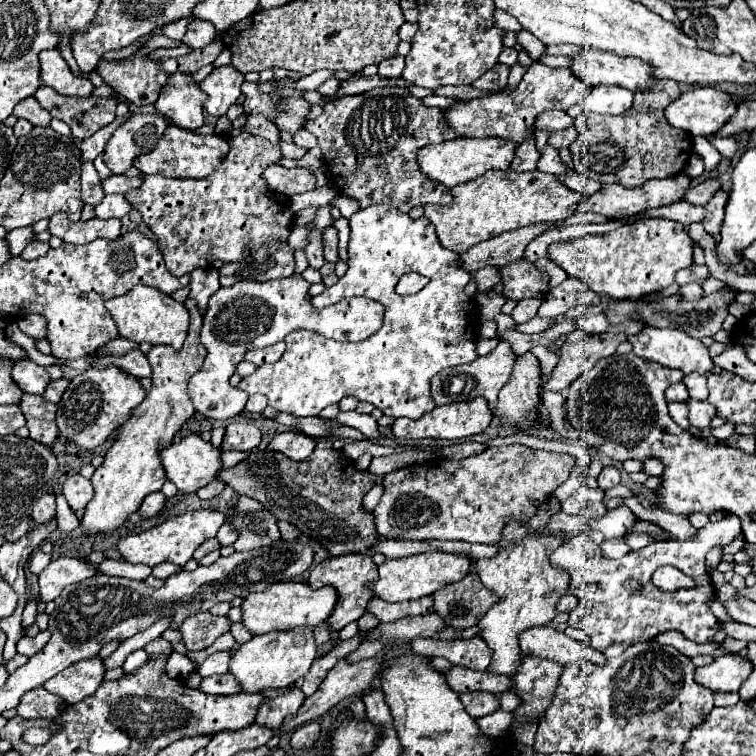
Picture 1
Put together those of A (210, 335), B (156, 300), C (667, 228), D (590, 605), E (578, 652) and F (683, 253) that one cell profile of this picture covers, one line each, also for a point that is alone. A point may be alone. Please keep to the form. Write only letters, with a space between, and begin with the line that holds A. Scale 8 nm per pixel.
A
B
C F
D
E

